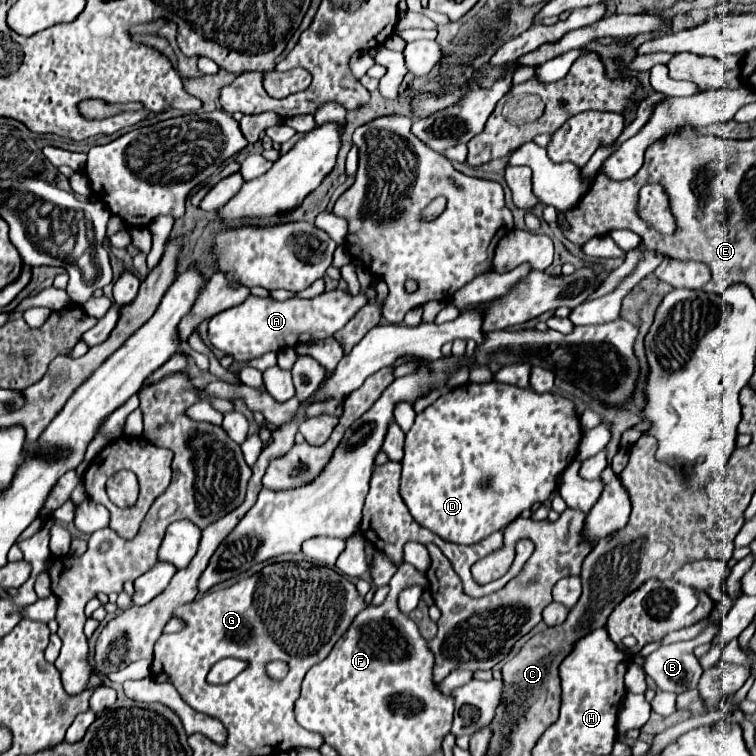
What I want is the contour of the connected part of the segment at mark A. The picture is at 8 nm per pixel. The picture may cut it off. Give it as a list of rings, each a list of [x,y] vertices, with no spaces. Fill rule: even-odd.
[[[345,291],[321,293],[313,299],[287,299],[273,301],[271,297],[247,297],[245,303],[221,311],[209,321],[209,343],[225,355],[231,355],[235,361],[249,361],[261,357],[267,351],[281,351],[285,347],[295,347],[311,339],[331,337],[333,331],[345,327],[345,323],[369,301],[365,293],[353,297]]]

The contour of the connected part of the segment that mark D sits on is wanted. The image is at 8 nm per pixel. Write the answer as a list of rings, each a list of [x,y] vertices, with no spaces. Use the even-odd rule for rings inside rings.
[[[489,381],[489,383],[465,383],[461,387],[455,387],[447,393],[443,393],[435,403],[431,403],[425,411],[421,411],[413,423],[413,427],[407,431],[405,435],[405,455],[401,459],[401,497],[409,509],[409,513],[413,515],[413,519],[423,525],[425,529],[433,531],[435,535],[439,535],[441,539],[449,541],[449,543],[457,543],[457,545],[471,545],[477,543],[485,537],[489,537],[495,531],[505,529],[511,521],[515,521],[525,509],[531,509],[535,503],[543,503],[551,497],[551,493],[557,489],[557,481],[559,475],[567,469],[567,465],[575,459],[579,443],[581,443],[583,431],[581,431],[581,421],[575,409],[575,403],[555,395],[555,393],[535,393],[531,389],[519,389],[515,385],[507,385],[507,383],[497,383],[497,381]]]

